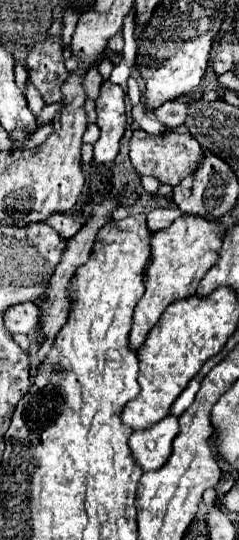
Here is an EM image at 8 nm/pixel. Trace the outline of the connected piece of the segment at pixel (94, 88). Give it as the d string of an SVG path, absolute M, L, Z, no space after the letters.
M90 69L90 71L86 73L86 77L84 77L84 89L86 89L86 95L88 95L92 101L98 99L102 83L104 83L104 79L102 79L102 75L98 73L98 69Z

